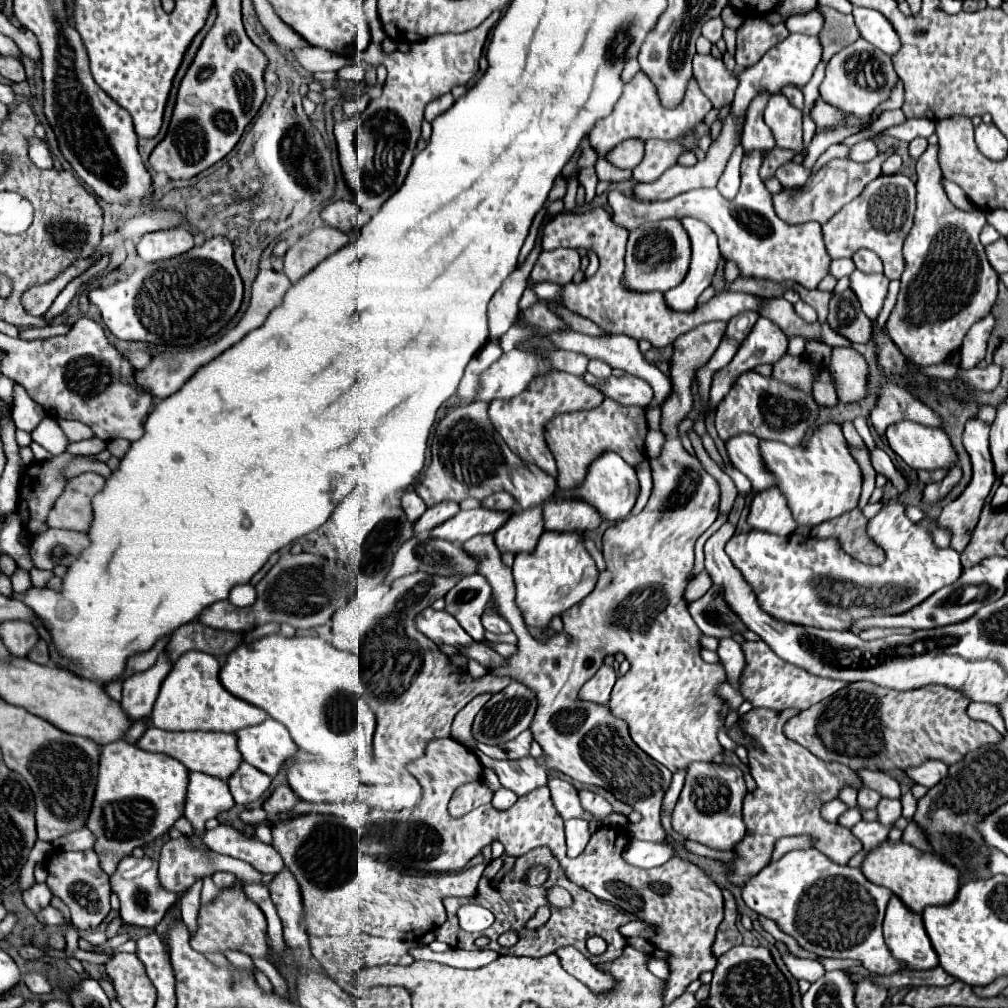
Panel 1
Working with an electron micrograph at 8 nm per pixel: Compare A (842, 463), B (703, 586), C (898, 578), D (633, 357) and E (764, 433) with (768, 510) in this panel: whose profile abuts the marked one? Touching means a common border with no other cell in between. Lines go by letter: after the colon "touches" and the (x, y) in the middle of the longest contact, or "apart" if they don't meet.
A: touches (788, 506)
B: apart
C: touches (772, 533)
D: apart
E: apart

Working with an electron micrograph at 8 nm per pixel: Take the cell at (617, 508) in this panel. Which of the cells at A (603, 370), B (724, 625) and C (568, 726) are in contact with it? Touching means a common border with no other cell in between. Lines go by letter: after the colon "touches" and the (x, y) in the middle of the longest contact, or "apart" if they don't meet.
A: apart
B: apart
C: touches (619, 520)

